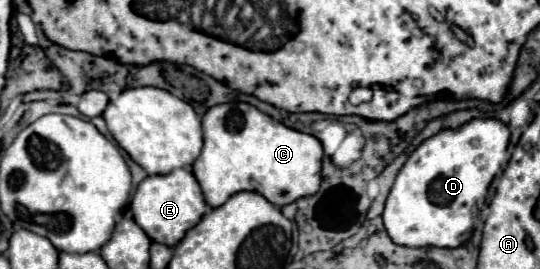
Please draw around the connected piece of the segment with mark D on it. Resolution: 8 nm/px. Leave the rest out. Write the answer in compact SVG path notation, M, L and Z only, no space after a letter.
M472 119L458 129L442 129L422 141L400 169L386 199L384 227L392 241L406 247L458 247L474 229L474 215L488 185L502 169L510 129L498 119Z

